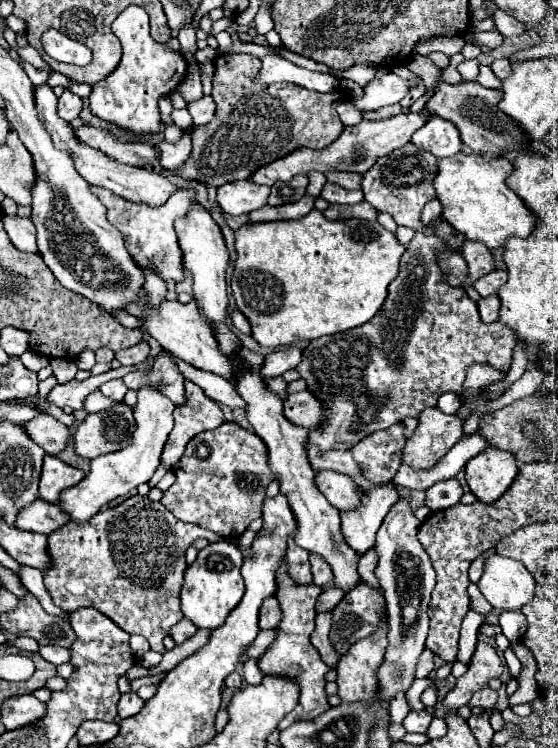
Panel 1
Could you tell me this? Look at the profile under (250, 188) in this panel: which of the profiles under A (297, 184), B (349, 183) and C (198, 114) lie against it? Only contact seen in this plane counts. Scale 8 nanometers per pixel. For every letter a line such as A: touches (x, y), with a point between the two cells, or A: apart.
A: touches (268, 195)
B: apart
C: apart

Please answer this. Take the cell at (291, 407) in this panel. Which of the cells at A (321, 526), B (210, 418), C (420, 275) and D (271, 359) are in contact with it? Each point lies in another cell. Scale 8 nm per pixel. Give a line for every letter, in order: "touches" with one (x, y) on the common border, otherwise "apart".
A: touches (291, 421)
B: apart
C: touches (322, 403)
D: apart

